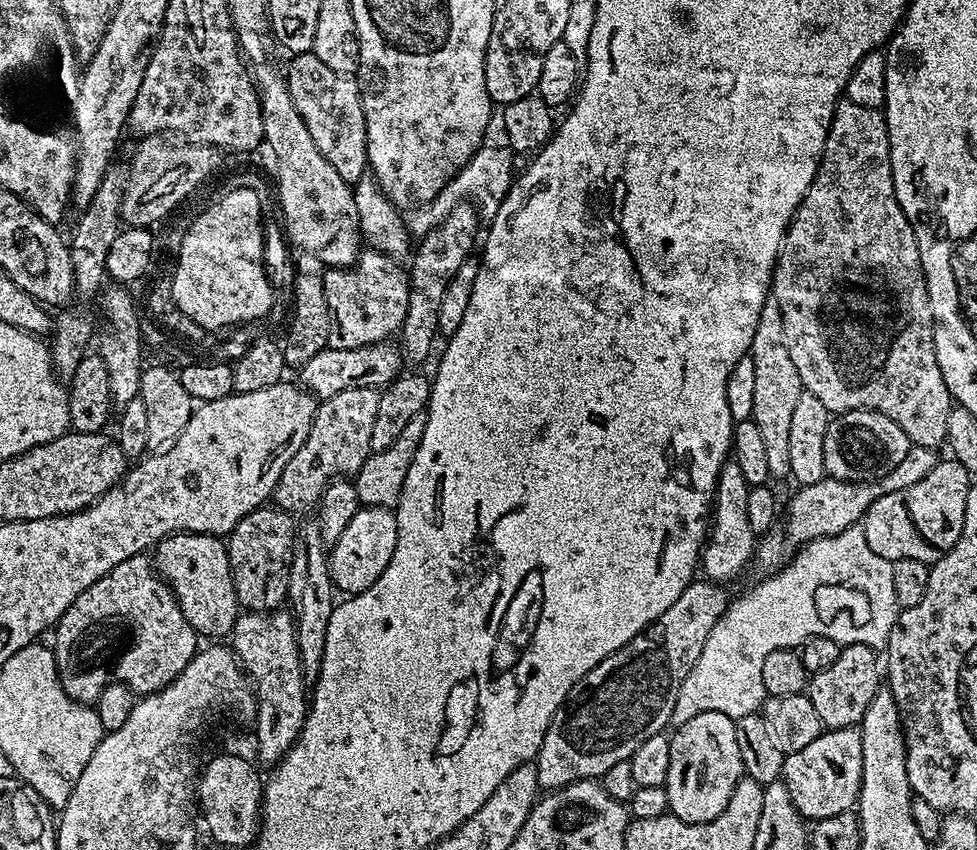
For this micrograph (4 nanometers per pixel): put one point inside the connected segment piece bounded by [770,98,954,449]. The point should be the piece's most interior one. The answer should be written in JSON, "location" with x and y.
{"location":[856,311]}

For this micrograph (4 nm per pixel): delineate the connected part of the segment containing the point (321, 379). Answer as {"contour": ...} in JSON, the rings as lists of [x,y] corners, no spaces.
{"contour":[[[395,343],[371,344],[354,350],[338,350],[324,348],[310,362],[306,362],[298,370],[299,383],[304,391],[312,393],[320,400],[329,400],[342,390],[354,390],[358,386],[383,389],[392,383],[402,372],[402,357]]]}

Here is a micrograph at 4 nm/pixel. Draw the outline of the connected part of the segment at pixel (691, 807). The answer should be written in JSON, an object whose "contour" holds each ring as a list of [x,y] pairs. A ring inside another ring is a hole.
{"contour":[[[703,712],[670,736],[670,774],[664,787],[668,789],[671,815],[682,822],[709,824],[730,802],[734,786],[745,775],[742,754],[738,750],[736,722],[726,714]]]}

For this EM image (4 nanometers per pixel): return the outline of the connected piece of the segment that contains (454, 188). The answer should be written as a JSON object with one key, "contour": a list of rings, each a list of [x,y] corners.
{"contour":[[[481,146],[469,158],[468,163],[459,169],[456,175],[445,184],[444,189],[436,197],[427,201],[423,206],[417,207],[413,211],[417,212],[412,217],[410,215],[407,217],[407,228],[413,237],[422,238],[433,226],[438,222],[442,222],[442,218],[446,218],[446,214],[450,214],[450,210],[454,210],[454,206],[465,202],[475,204],[485,221],[492,221],[494,214],[498,214],[498,206],[502,206],[502,202],[507,198],[509,190],[512,189],[514,179],[512,159],[514,159],[514,156],[507,147],[488,147]]]}

